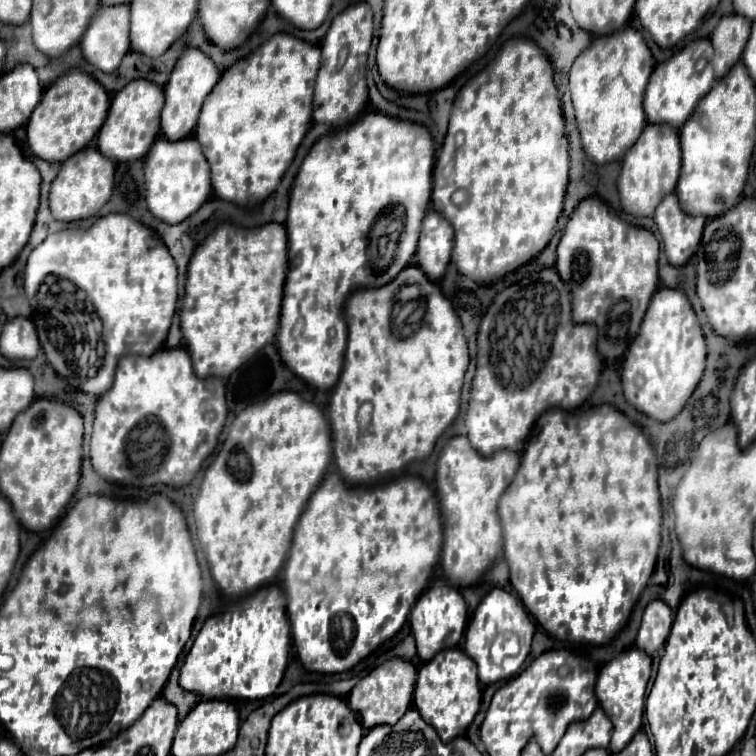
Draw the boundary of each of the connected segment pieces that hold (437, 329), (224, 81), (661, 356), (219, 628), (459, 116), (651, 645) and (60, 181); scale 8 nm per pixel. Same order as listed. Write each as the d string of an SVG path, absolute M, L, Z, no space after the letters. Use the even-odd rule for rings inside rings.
M416 265L404 267L396 279L382 287L358 289L344 303L348 325L348 347L344 369L330 393L328 419L334 441L334 461L344 479L352 485L368 483L386 473L402 469L408 461L426 459L442 431L456 419L460 409L460 391L468 369L468 345L460 317L440 287L432 283ZM404 283L420 285L426 297L426 315L422 327L408 339L398 339L390 331L390 311L396 291ZM370 401L374 405L366 441L360 437L356 421L358 407Z
M276 33L254 53L238 59L222 73L220 83L216 83L216 91L212 91L212 95L208 95L204 101L196 127L196 137L210 163L212 187L220 199L234 201L238 205L254 205L264 201L276 189L312 123L312 93L318 67L320 49L316 45L304 43L302 39L296 39L288 33Z
M658 289L650 299L640 331L630 343L622 363L622 387L626 401L654 421L670 421L682 411L700 383L704 363L706 343L688 297L680 289Z
M264 585L260 591L238 599L228 609L210 615L194 639L180 669L180 685L204 699L264 699L272 695L284 675L290 653L290 627L284 611L284 593L278 585Z
M512 37L502 45L492 63L458 91L450 113L446 141L436 159L432 207L442 213L456 231L452 261L458 271L488 285L540 253L552 239L554 225L564 207L568 165L568 135L564 131L564 115L552 63L532 39ZM458 133L464 135L464 145L456 149L454 137Z
M662 599L650 601L644 609L644 617L636 637L636 647L644 649L648 655L654 655L666 641L672 621L674 613Z
M86 147L84 151L78 151L60 165L60 171L52 181L50 189L50 211L58 221L92 217L110 199L112 187L114 187L114 161L100 155L96 147Z

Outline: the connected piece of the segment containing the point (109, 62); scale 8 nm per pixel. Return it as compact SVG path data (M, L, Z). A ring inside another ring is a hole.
M100 5L80 41L84 57L98 69L112 73L126 51L128 43L128 7Z

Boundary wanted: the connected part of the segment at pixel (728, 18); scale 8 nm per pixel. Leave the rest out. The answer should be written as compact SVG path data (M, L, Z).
M736 13L724 15L718 21L716 29L710 35L710 41L714 45L712 65L718 79L724 77L730 71L730 67L740 59L750 35L750 27L752 23L748 23L744 15L736 15Z

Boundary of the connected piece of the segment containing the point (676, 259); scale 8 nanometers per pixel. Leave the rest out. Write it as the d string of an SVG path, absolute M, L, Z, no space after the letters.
M676 193L666 195L654 211L654 221L664 241L666 257L672 265L684 265L702 239L702 229L708 219L704 215L684 215Z

